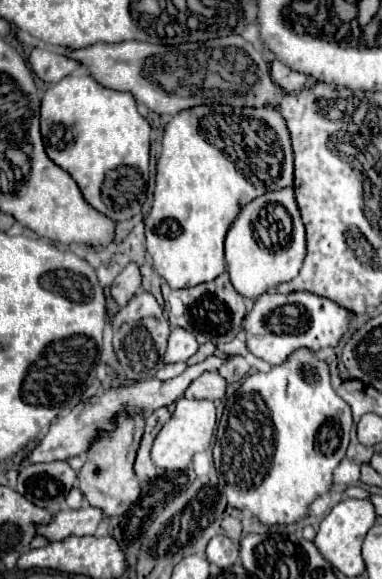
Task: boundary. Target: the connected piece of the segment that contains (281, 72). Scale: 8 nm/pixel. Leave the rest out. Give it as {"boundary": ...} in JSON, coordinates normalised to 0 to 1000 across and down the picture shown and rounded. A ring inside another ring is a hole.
{"boundary":[[[712,105],[712,112],[707,112],[707,130],[712,130],[712,140],[717,140],[743,161],[791,157],[796,147],[801,147],[801,130],[775,126],[775,123],[743,116],[733,105]]]}

